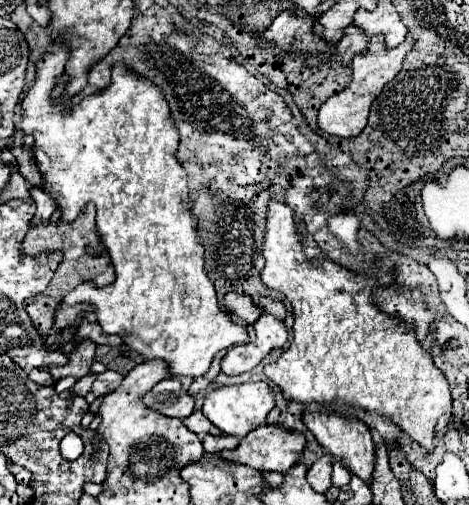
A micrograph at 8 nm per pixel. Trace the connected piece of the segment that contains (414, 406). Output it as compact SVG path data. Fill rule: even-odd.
M269 200L267 206L267 224L263 234L263 256L265 268L261 272L261 280L265 286L279 290L289 298L295 312L295 326L293 326L293 342L283 354L265 366L265 374L273 380L285 396L295 402L311 404L317 402L321 406L327 404L355 404L371 412L379 412L389 416L397 426L401 426L415 442L425 448L433 448L435 424L439 416L451 410L453 398L451 388L445 374L435 366L431 352L419 346L415 338L415 330L403 322L399 316L391 316L383 312L379 306L373 304L373 292L379 288L391 286L395 282L395 272L391 266L393 262L385 256L377 260L379 270L375 276L367 278L363 274L355 274L349 268L333 260L307 260L303 252L303 244L295 230L295 212L279 200Z

